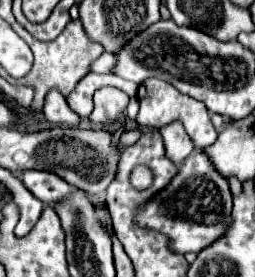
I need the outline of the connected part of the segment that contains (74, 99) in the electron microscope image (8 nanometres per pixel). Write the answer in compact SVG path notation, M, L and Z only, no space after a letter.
M92 72L90 76L82 78L82 82L78 82L74 92L68 94L70 108L78 116L90 116L92 110L94 110L92 96L102 86L116 86L120 90L126 90L126 94L130 94L130 96L136 96L136 92L138 92L138 84L126 82L120 76L116 76L116 74L96 74L96 72Z

